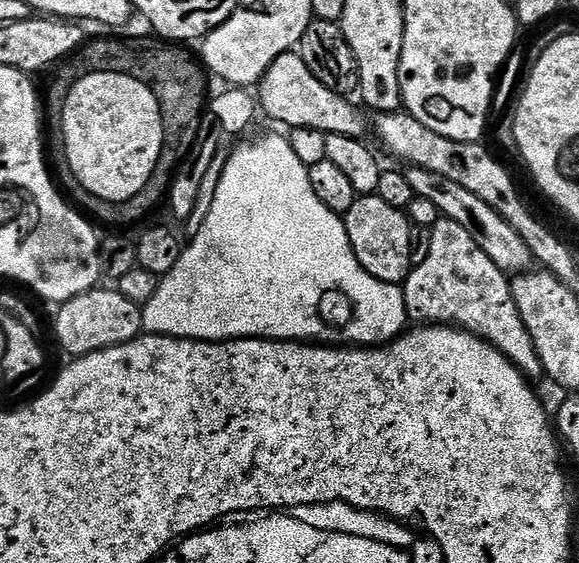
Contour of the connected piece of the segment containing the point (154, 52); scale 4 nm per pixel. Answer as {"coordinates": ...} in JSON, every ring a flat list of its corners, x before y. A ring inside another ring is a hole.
{"coordinates":[[160,37,152,38,90,38,68,62,56,68,57,76,54,77,53,84,49,87,49,107,47,103,43,111,44,118,47,120,47,155,51,160,51,171,56,182,78,208,88,212,98,224,106,223,109,227,129,227,132,223,147,218,160,203,162,206,166,202,169,185,173,182,177,168,187,157,191,145,195,145,195,137,199,137,201,117,207,111,207,95,205,99,207,71,199,62,198,56,194,52,193,56,185,48,188,46,178,45,176,42,166,41],[91,73,123,73,127,77,135,77,135,81,143,81,143,85,147,85,147,89,151,89,151,93,155,93,155,101,159,101,159,109,163,117,161,156,155,165,155,173,151,173,151,181,147,181,147,185,143,185,143,189,139,189,139,193,135,193,135,197,131,197,127,201,118,203,103,201,99,197,87,193,87,189,83,189,83,185,79,185,75,173,71,173,71,165,67,161,65,138,61,132,63,105,67,101,67,93,71,93,77,80,87,77]]}

